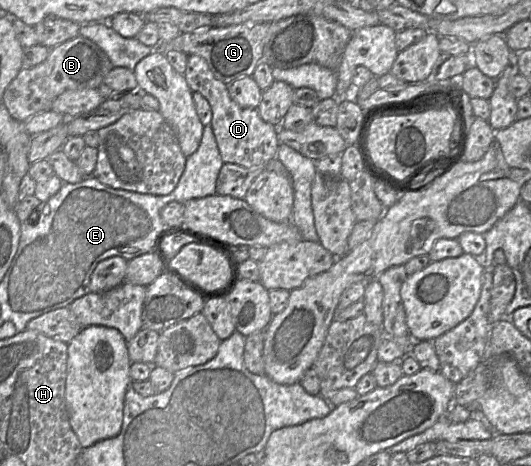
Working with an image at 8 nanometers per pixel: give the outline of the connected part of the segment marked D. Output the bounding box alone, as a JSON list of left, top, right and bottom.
[185,55,279,167]

